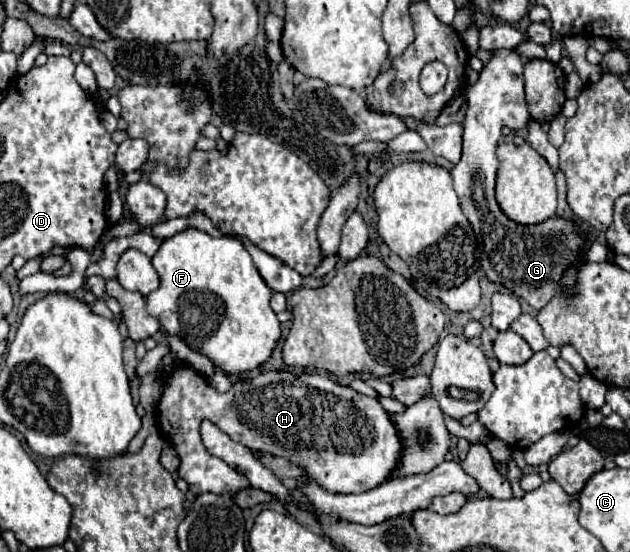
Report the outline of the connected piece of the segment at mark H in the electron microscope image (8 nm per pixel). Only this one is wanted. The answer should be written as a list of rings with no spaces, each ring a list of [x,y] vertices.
[[[181,363],[171,375],[165,377],[165,389],[157,407],[157,417],[163,437],[175,443],[179,451],[181,457],[179,477],[187,481],[189,491],[195,495],[201,493],[233,495],[235,491],[249,487],[245,475],[233,471],[223,459],[217,459],[207,453],[199,435],[199,423],[203,419],[211,419],[233,441],[253,451],[269,451],[273,455],[283,455],[293,463],[305,467],[309,477],[315,479],[329,493],[365,493],[373,487],[379,487],[393,475],[401,459],[401,439],[397,439],[397,427],[393,427],[393,419],[389,421],[389,413],[381,407],[381,403],[321,375],[263,371],[255,379],[233,383],[233,387],[227,393],[217,393],[199,373],[195,373],[189,365]]]

